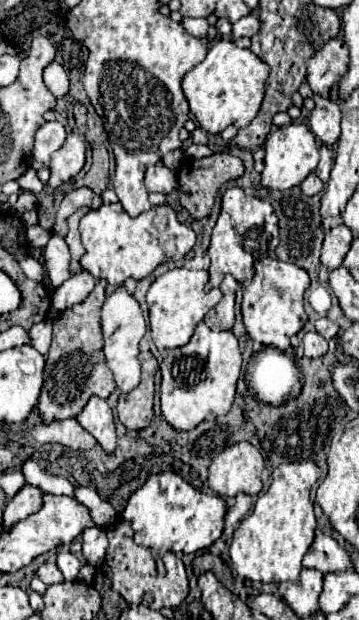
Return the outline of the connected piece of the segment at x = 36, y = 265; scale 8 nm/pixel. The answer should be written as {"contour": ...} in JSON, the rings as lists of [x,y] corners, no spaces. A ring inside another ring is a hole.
{"contour":[[[25,257],[19,265],[21,265],[21,269],[25,271],[25,275],[27,275],[29,279],[35,279],[35,281],[41,281],[41,279],[43,279],[43,267],[41,267],[41,263],[35,261],[33,257]]]}

